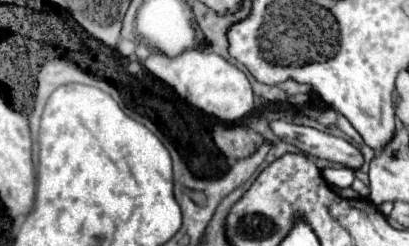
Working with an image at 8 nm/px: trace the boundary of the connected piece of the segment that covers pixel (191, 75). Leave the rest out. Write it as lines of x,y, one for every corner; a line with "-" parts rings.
186,49
178,57
166,57
162,53
152,53
144,59
144,67
160,81
174,87
174,91
186,99
192,107
218,117
226,123
242,121
254,107
254,93
248,77
216,53
204,53
200,49

